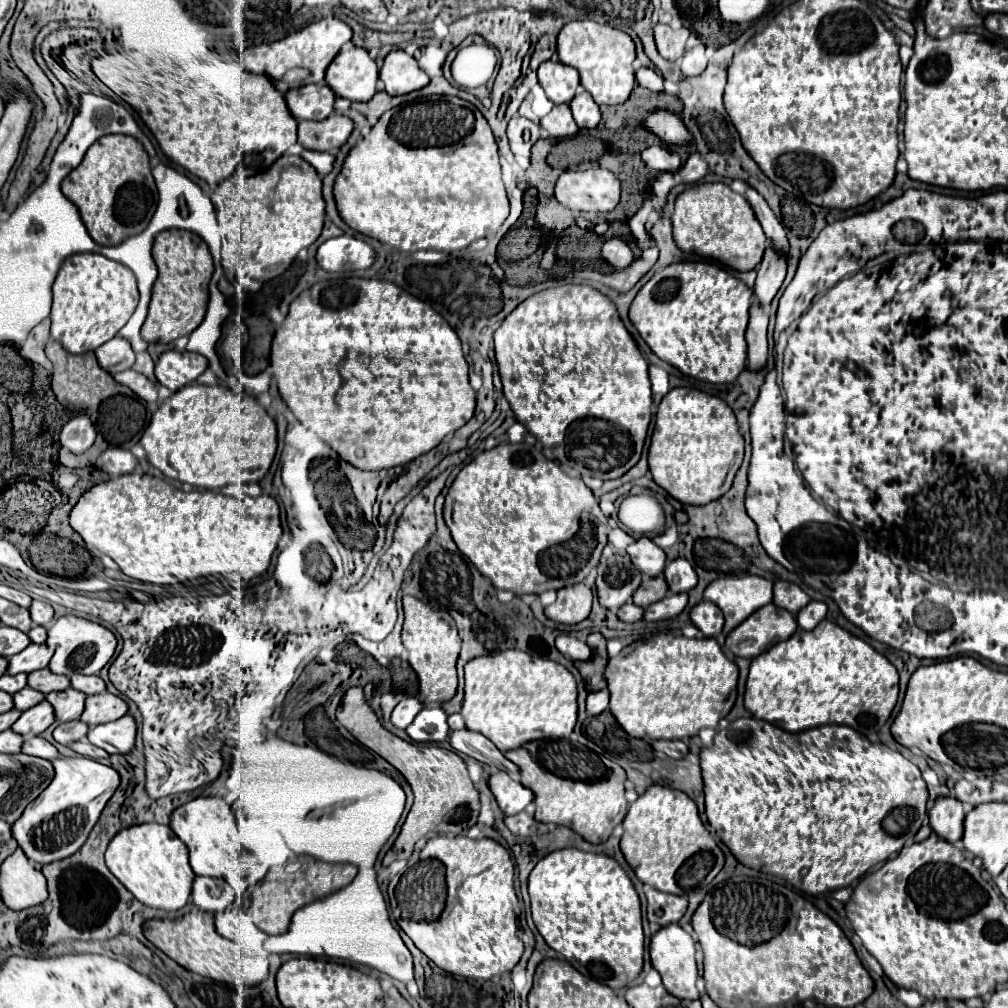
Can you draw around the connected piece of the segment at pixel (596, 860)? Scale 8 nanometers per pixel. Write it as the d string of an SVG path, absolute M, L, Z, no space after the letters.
M578 848L554 850L530 872L528 894L538 932L580 974L612 990L622 990L642 972L640 898L616 860Z

